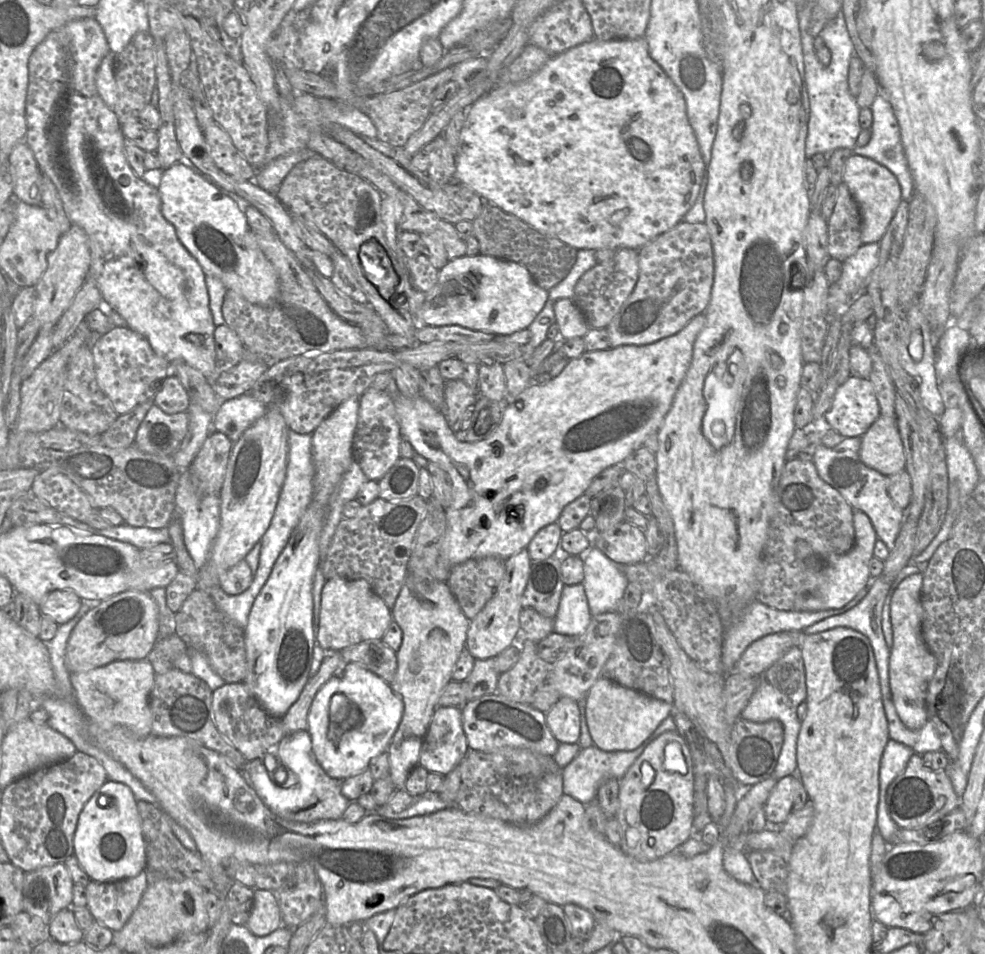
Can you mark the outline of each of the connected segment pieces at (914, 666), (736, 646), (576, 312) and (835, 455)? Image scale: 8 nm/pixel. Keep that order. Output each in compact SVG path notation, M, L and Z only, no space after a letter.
M922 573L903 579L895 590L890 602L890 619L893 630L893 645L889 658L889 684L892 700L903 724L912 730L921 728L928 720L926 695L937 662L922 637L923 609L921 605Z
M869 578L866 586L844 607L839 609L829 609L820 611L780 611L773 609L765 604L762 604L757 599L748 603L740 612L738 617L725 629L723 648L722 648L722 663L726 674L732 673L735 666L745 650L756 640L781 631L803 632L807 627L835 615L840 615L854 606L856 606L869 592L875 578Z
M574 299L557 300L554 305L554 314L562 341L584 337L591 328Z
M844 437L842 442L833 448L820 444L814 453L813 463L822 480L836 489L854 510L862 511L870 518L878 539L891 551L906 509L898 508L890 498L888 477L861 462L861 441L861 437Z

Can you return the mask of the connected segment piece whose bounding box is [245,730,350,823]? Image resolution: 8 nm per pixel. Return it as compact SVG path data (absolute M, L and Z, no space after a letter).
M308 731L287 734L277 746L276 754L281 765L286 767L287 774L277 762L275 765L274 755L264 762L262 759L253 759L245 764L252 788L263 803L281 818L295 822L341 819L350 801L341 792L342 780L329 777L318 764Z

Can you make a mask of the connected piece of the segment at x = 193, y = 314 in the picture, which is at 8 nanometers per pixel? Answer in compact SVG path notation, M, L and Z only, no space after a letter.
M95 17L81 18L68 22L64 26L50 32L46 38L34 49L29 60L28 89L25 107L25 119L27 132L24 142L33 152L37 163L45 176L55 186L72 224L82 228L88 236L90 249L89 276L91 276L99 290L103 300L106 301L126 321L126 326L144 336L155 353L166 358L171 364L183 361L200 371L208 383L212 386L221 372L215 363L214 331L216 325L209 306L209 295L205 281L205 271L198 261L190 254L179 240L175 227L163 216L161 212L161 199L158 188L150 185L141 177L138 177L129 165L125 151L125 137L121 130L121 124L113 112L100 97L96 87L96 73L103 58L110 53L109 45L103 29Z

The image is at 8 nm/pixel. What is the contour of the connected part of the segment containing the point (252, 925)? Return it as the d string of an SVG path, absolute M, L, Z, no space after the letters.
M254 889L247 928L256 936L266 936L282 926L282 915L274 891Z

